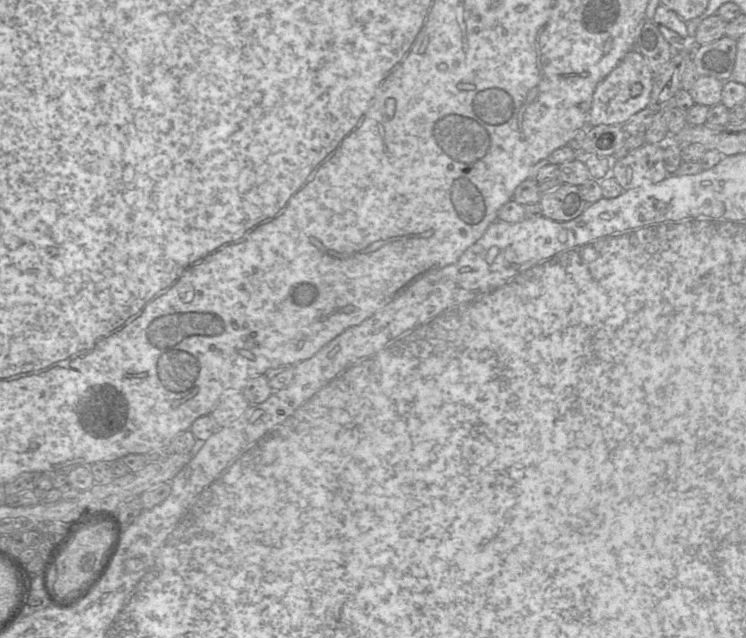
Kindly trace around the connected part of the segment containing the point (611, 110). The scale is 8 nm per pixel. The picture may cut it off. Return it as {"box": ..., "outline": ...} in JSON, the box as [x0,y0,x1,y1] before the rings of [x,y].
{"box":[587,50,653,125],"outline":[[[629,50],[596,86],[588,110],[587,125],[623,125],[648,106],[652,87],[653,73],[647,60],[641,53]]]}

